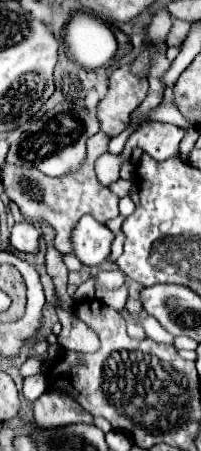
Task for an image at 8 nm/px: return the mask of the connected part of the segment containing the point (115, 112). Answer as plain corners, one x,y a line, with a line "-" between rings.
131,64
119,66
109,74
109,92
97,106
101,130
109,136
117,136
129,124
129,116
141,106
149,90
149,82
143,76
131,72

